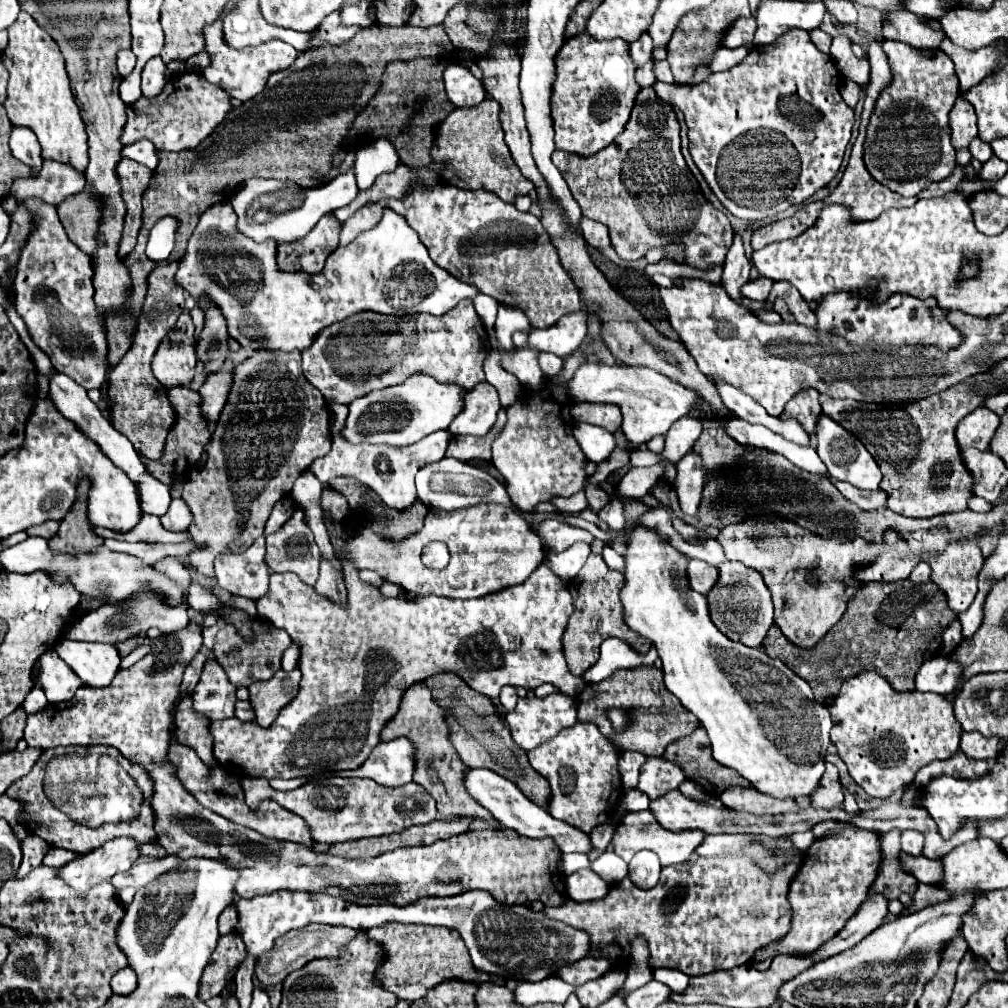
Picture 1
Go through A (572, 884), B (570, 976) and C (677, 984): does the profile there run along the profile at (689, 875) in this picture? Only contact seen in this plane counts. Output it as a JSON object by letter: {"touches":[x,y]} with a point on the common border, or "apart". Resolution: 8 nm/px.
{"A":{"touches":[588,900]},"B":{"touches":[601,957]},"C":{"touches":[674,969]}}

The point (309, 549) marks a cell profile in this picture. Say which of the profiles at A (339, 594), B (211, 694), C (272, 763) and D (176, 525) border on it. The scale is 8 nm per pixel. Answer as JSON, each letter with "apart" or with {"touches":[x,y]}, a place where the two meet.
{"A":{"touches":[319,572]},"B":"apart","C":{"touches":[296,575]},"D":"apart"}

